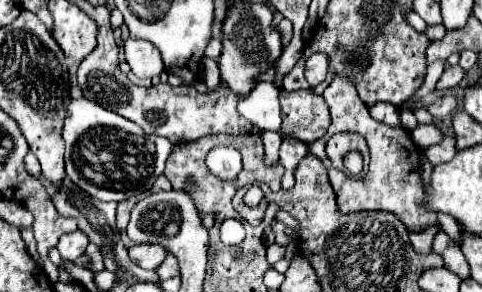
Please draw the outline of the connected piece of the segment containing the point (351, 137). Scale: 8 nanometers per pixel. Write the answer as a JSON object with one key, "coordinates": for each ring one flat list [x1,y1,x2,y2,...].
{"coordinates":[[337,133,327,143,327,155,333,161,333,167,339,169,339,171,345,171,343,155,351,149,357,149,357,151,363,153,364,169,362,174,365,175,369,170,370,154,367,141,361,135,357,135,357,133]]}

